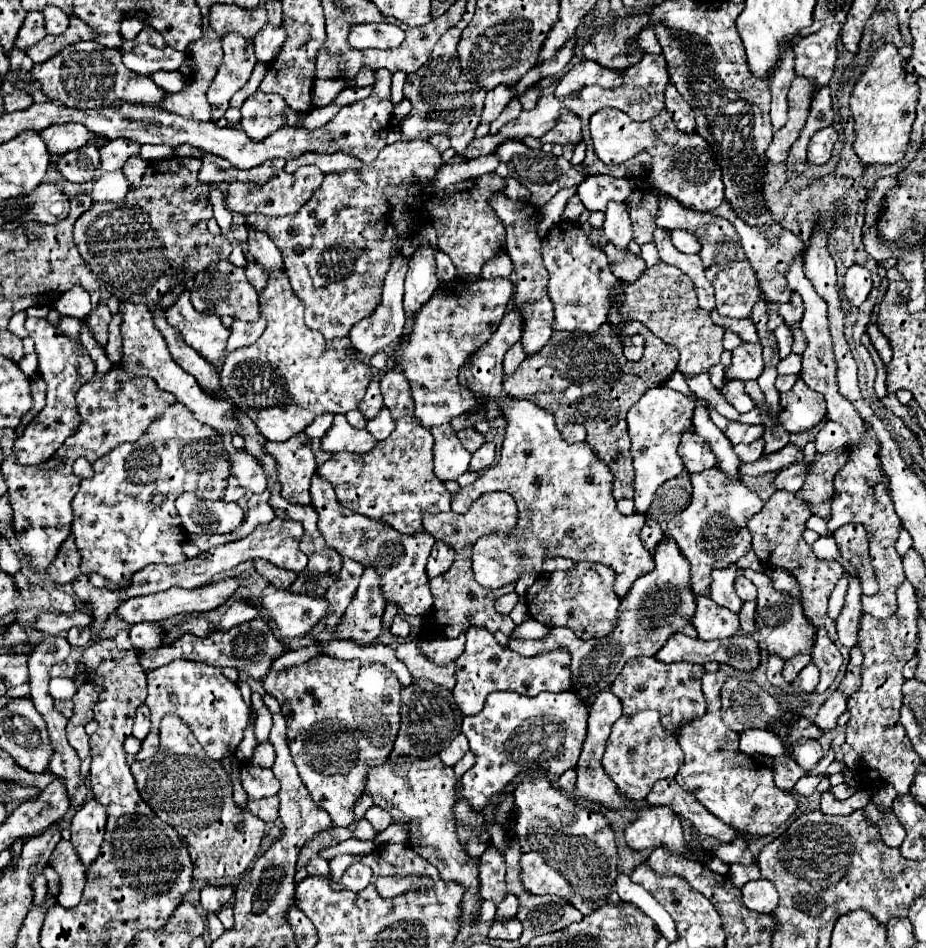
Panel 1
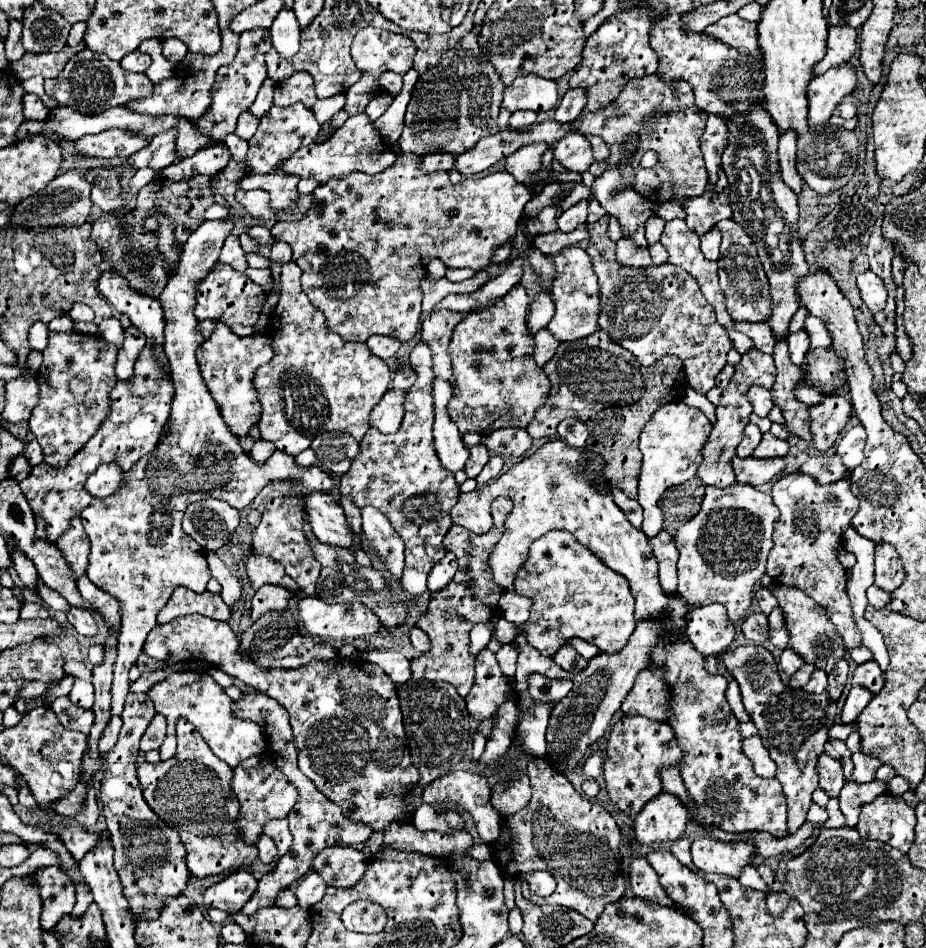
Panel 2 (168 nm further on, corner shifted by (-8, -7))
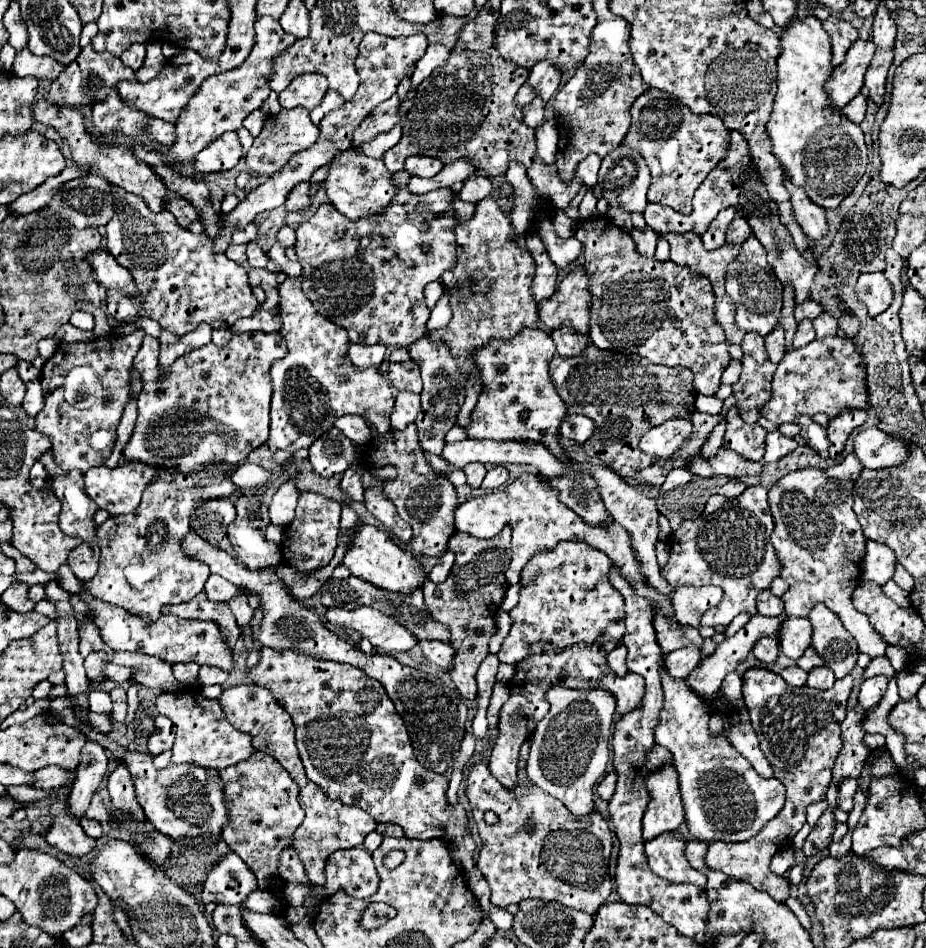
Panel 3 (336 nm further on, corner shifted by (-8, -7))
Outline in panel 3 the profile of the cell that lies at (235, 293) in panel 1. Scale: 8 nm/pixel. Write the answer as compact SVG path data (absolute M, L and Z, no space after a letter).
M114 188L114 194L118 196L118 210L114 218L106 224L106 240L110 254L132 272L132 278L136 280L136 288L140 288L140 300L128 300L128 296L120 296L120 292L106 292L106 312L118 322L132 324L136 318L152 318L156 320L164 330L184 336L192 330L196 330L198 324L206 322L212 328L230 328L236 320L252 316L258 310L258 302L252 294L252 288L248 286L248 274L246 270L228 260L224 254L212 252L212 240L202 234L192 234L176 222L176 218L166 212L152 212L144 200L138 196L124 192L122 188Z

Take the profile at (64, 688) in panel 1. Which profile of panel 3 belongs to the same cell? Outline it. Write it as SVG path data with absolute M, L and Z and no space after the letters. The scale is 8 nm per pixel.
M90 690L88 700L90 700L90 710L92 712L100 712L100 714L110 714L112 712L112 700L110 700L108 692Z

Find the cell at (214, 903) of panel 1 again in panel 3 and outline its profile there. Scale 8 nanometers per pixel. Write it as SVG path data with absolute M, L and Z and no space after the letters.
M228 852L222 856L204 882L202 902L214 904L244 904L246 896L256 890L256 878L240 856Z

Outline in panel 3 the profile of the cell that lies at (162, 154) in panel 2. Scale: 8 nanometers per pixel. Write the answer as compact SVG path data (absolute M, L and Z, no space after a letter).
M264 16L256 22L256 44L246 58L246 62L230 72L216 74L204 84L200 84L200 90L188 104L182 108L182 114L176 122L176 144L170 146L170 158L174 162L194 158L200 150L204 150L208 144L212 144L218 136L222 136L228 130L238 130L244 122L244 118L262 106L262 102L270 94L268 80L272 78L272 64L274 58L280 56L280 52L286 52L296 42L294 36L288 36L278 20L272 20L270 16Z

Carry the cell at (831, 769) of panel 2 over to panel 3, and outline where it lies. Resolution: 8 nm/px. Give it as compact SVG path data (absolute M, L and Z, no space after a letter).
M846 778L838 788L838 808L842 808L844 812L850 812L854 808L856 790L858 790L858 780L856 778Z

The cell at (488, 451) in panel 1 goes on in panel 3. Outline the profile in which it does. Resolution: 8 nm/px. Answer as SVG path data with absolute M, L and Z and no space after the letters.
M494 466L492 470L488 470L484 482L482 482L482 490L484 492L494 492L500 486L504 486L510 478L510 472L506 470L506 466Z

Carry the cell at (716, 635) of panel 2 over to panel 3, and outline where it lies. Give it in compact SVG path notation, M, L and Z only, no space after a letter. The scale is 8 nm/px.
M686 646L686 648L680 648L676 652L670 652L666 654L666 668L668 668L668 674L672 678L686 678L698 664L700 664L700 650L696 646Z

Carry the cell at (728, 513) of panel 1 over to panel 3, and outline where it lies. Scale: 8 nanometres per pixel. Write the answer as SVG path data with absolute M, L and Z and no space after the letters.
M754 486L734 500L720 494L712 496L702 516L684 520L676 532L670 534L670 560L662 568L662 576L672 586L720 586L724 596L714 610L706 610L700 618L702 626L728 626L738 614L756 614L758 592L770 588L772 580L780 576L782 564L770 544L774 522L768 506L768 488Z

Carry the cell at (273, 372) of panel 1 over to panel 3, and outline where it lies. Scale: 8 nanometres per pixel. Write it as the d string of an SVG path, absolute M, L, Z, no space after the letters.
M286 278L280 286L280 316L282 330L288 344L288 354L272 364L272 422L270 422L270 450L298 452L312 446L312 442L332 428L332 422L344 414L360 414L378 432L390 430L390 412L394 398L390 384L384 380L378 368L356 370L346 360L348 336L344 328L320 316L312 302L300 288L300 278Z

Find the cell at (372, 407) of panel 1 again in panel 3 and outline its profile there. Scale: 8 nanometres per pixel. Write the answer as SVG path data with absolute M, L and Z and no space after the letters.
M400 392L396 396L394 412L390 416L392 428L394 430L404 430L408 424L412 424L416 420L418 412L420 412L420 396L412 394L412 392Z

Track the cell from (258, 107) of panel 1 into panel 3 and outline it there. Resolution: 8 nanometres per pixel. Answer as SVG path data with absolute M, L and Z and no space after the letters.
M292 108L292 110L282 110L276 116L270 116L264 122L264 128L260 132L258 138L254 138L252 148L246 154L246 164L248 168L256 174L256 176L272 176L276 172L280 172L280 168L284 168L284 164L288 164L288 160L304 150L310 148L318 138L318 128L310 122L308 110L306 108Z

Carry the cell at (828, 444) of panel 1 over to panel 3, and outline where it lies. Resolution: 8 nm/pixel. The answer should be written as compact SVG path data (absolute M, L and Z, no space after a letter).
M862 428L854 438L856 456L866 468L894 468L908 460L910 442L888 436L878 428Z

